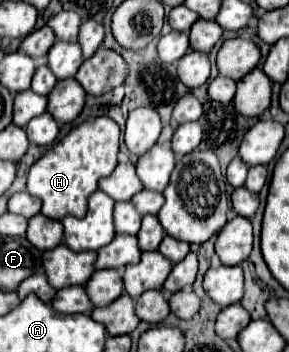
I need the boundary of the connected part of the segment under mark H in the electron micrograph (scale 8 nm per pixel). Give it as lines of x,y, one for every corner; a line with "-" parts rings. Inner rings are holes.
105,116
93,122
83,122
75,126
63,140
49,148
29,170
27,192
43,202
41,214
53,220
61,220
71,214
83,218
87,212
87,198
97,190
97,182
109,176
117,166
119,152
119,126

